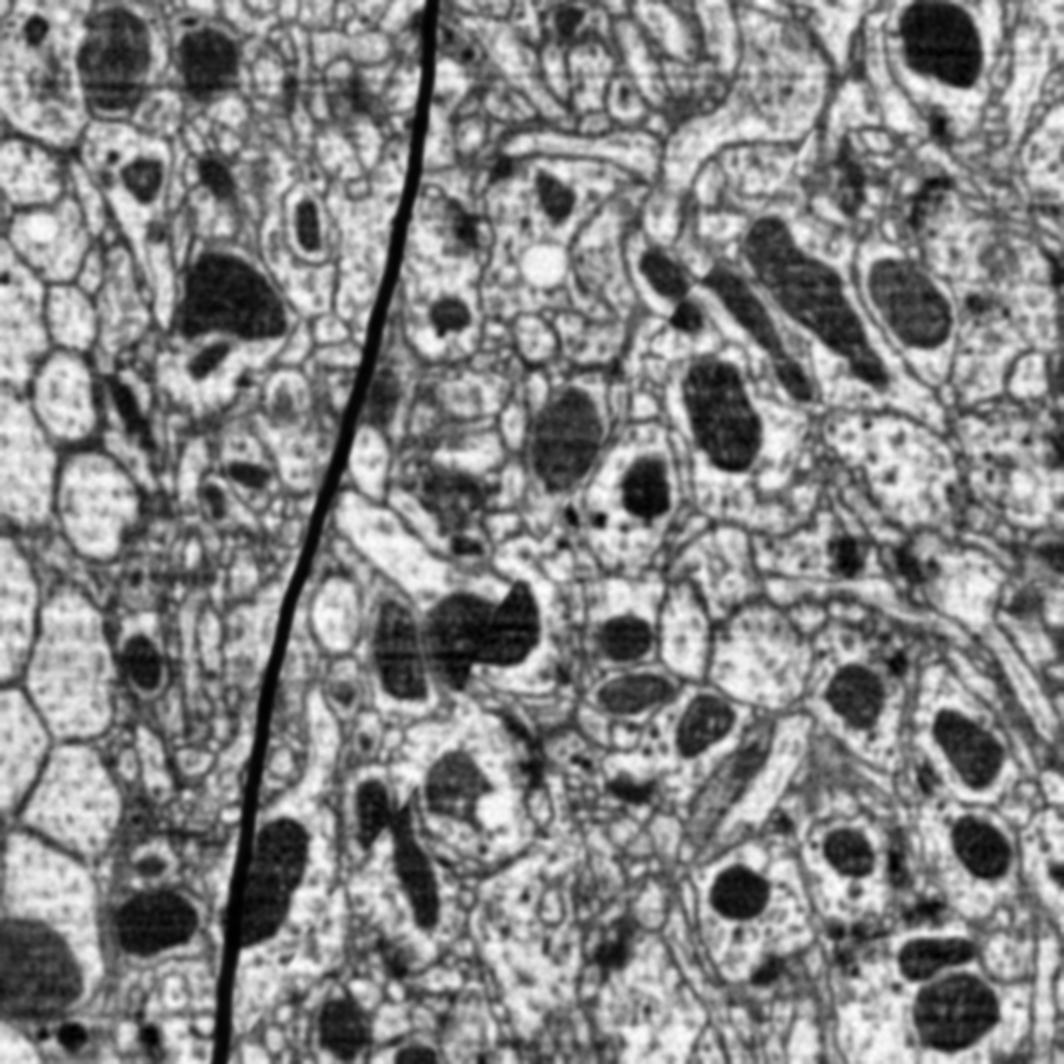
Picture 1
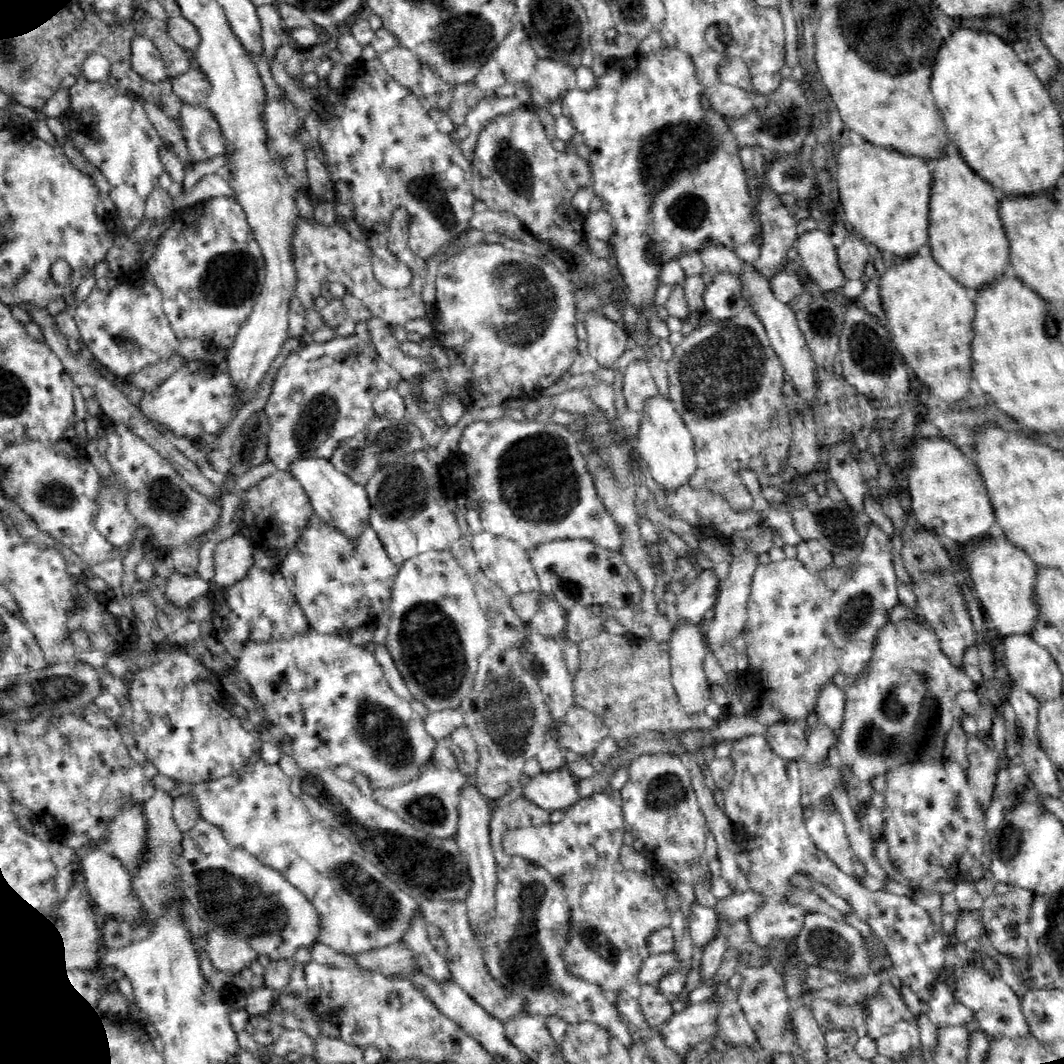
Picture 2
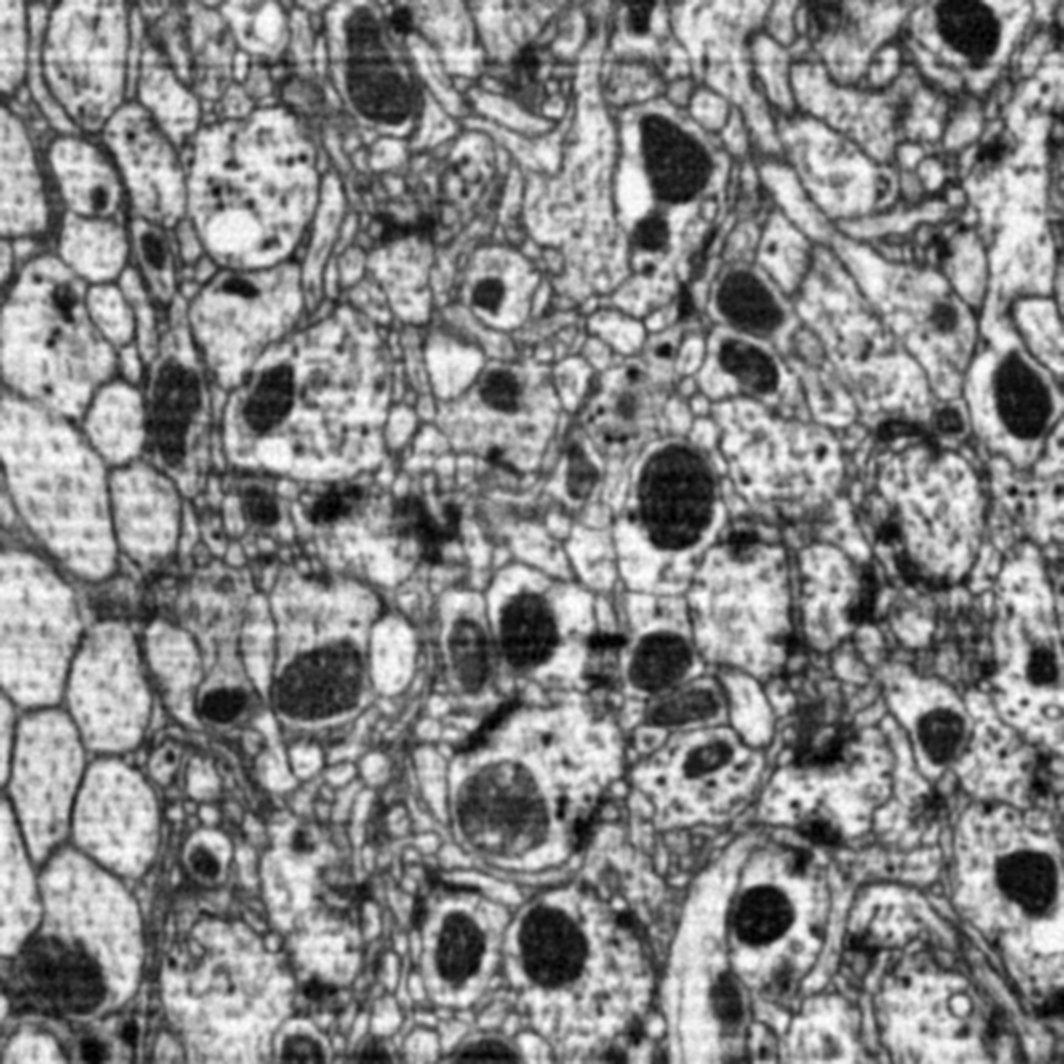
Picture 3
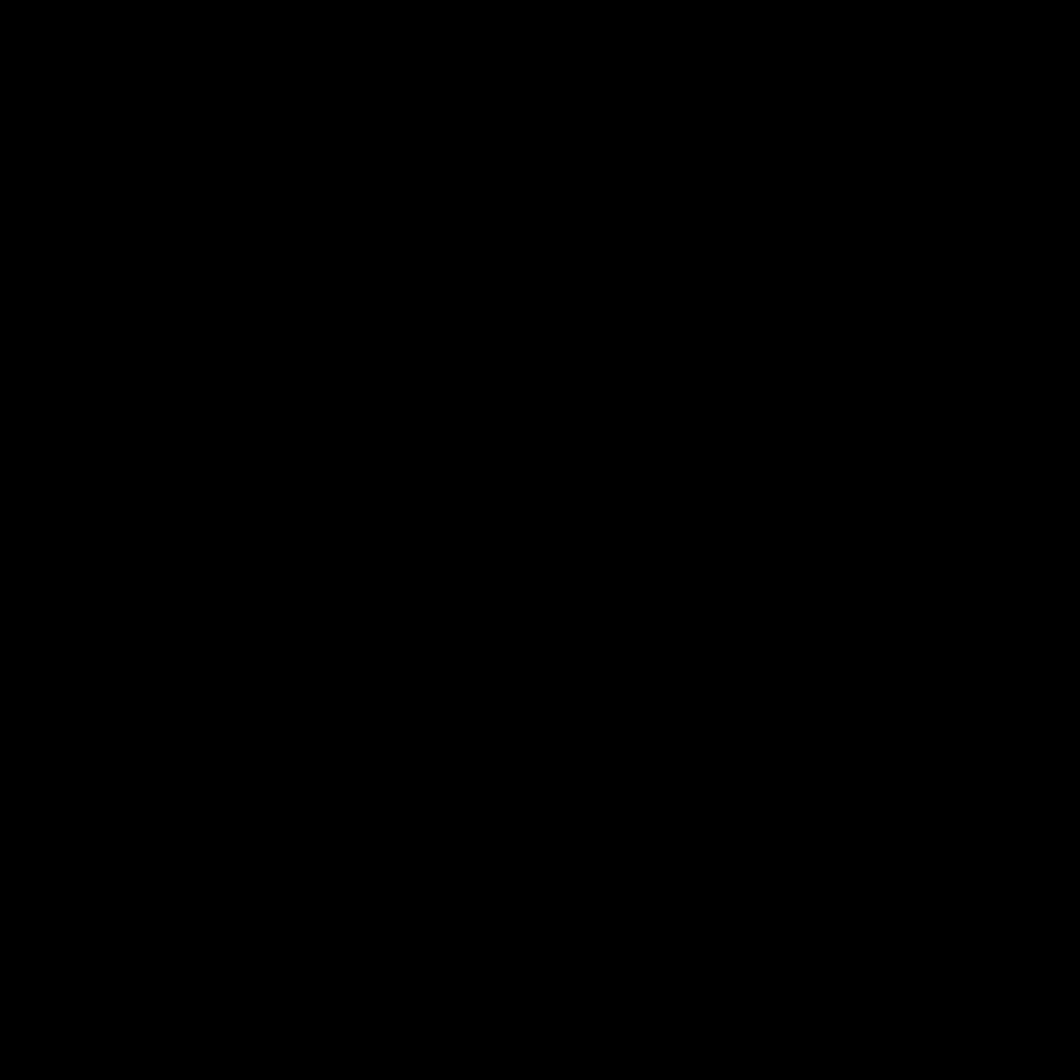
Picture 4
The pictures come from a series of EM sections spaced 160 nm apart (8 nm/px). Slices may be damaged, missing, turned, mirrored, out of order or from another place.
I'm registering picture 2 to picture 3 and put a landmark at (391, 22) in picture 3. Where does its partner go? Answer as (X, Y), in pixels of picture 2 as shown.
(844, 1026)

